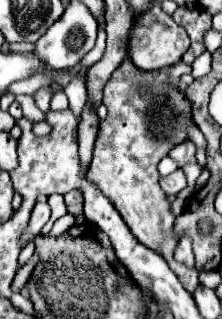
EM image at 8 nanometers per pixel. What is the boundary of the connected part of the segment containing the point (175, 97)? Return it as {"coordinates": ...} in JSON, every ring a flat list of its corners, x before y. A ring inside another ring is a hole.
{"coordinates":[[130,58,112,74,104,86,102,104,108,108,108,118,100,122,100,132,94,144,94,156,88,170,90,180,112,200,130,232,140,244,158,252,174,270,178,280,188,292,194,292,198,282,198,270,188,268,174,260,178,238,174,236,176,216,170,210,170,202,158,184,158,162,168,156,176,140,186,140,186,116,190,112,188,98,170,82,166,72,140,72],[148,84,150,96,140,96,138,88]]}

